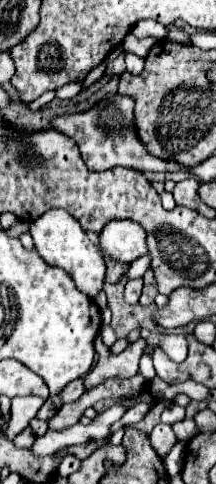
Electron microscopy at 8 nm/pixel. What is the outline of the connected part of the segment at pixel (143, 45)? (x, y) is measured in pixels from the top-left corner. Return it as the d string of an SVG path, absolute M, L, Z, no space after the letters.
M128 33L121 45L126 52L136 53L136 55L140 55L140 57L146 57L154 43L156 43L154 37L152 37L152 39L150 39L150 37L138 39L138 37L134 37L132 33Z

